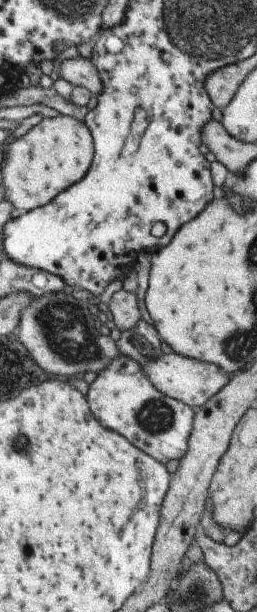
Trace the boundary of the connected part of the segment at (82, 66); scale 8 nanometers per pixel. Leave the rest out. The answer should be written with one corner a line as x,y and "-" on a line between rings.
78,56
59,64
59,78
74,86
86,88
91,94
101,92
101,80
87,59

